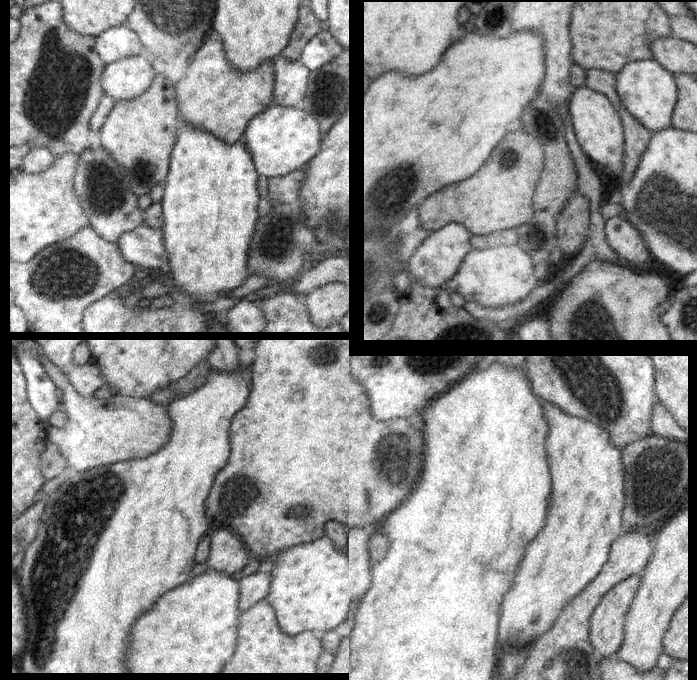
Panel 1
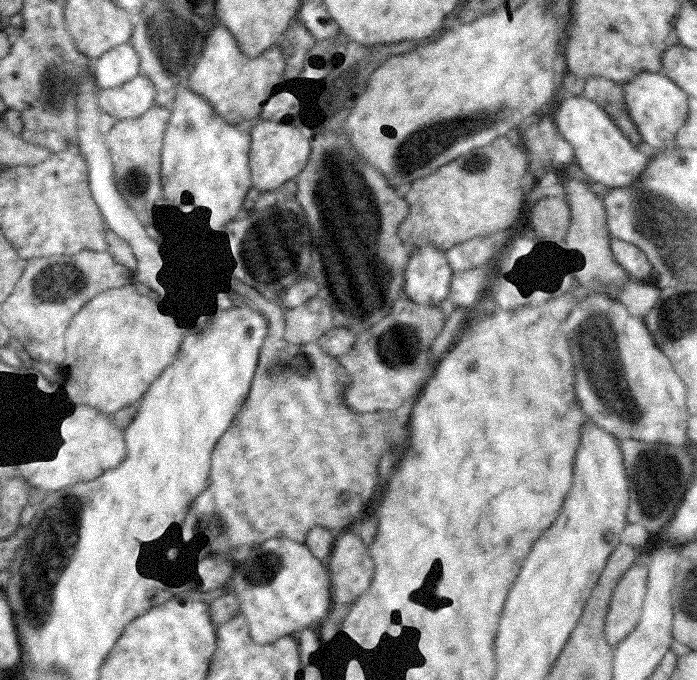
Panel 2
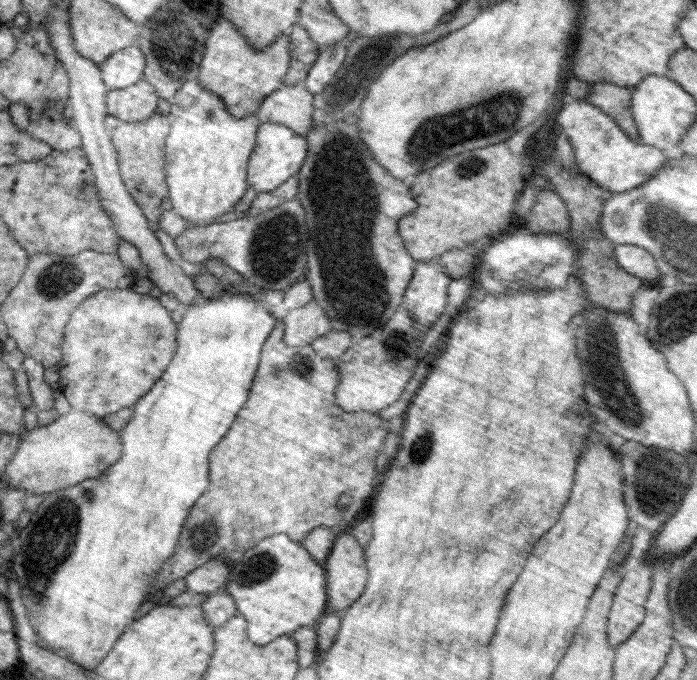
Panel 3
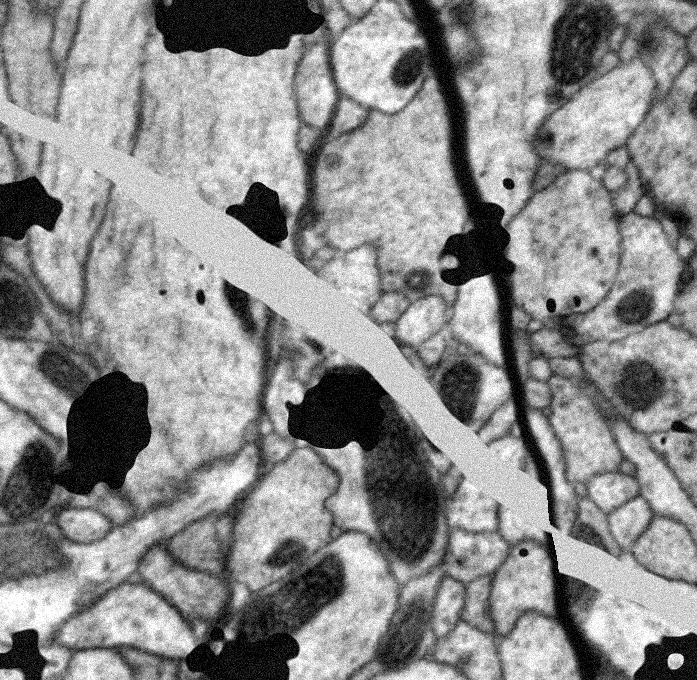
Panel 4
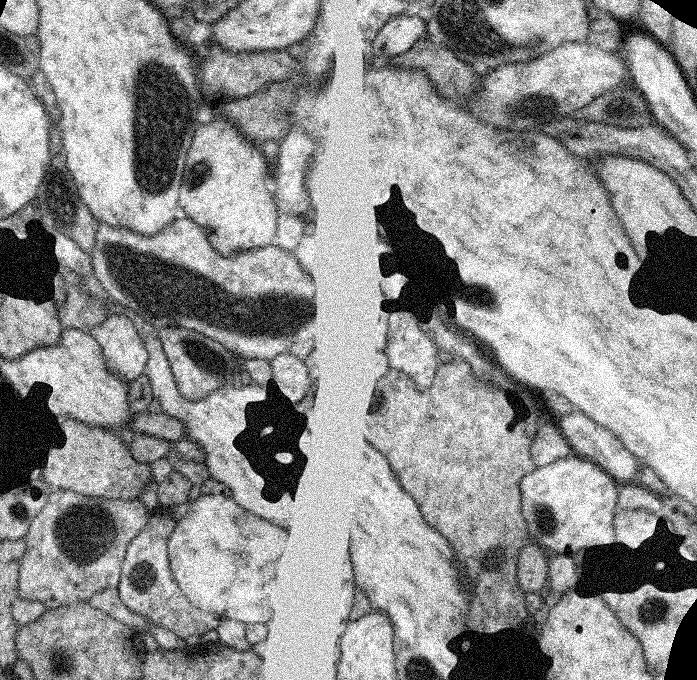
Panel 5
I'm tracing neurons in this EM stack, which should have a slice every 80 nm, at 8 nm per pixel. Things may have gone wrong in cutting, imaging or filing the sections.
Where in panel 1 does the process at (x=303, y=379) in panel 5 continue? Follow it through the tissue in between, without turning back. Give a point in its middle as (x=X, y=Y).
(x=327, y=306)

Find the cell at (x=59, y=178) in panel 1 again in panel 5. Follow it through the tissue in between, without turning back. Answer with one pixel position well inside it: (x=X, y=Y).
(x=77, y=547)

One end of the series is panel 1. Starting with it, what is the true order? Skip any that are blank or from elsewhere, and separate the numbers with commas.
1, 2, 3, 4, 5

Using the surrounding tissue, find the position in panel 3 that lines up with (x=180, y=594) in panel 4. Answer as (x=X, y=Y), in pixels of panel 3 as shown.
(x=570, y=168)

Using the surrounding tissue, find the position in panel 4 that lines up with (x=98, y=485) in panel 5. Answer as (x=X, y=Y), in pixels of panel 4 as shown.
(x=591, y=407)

